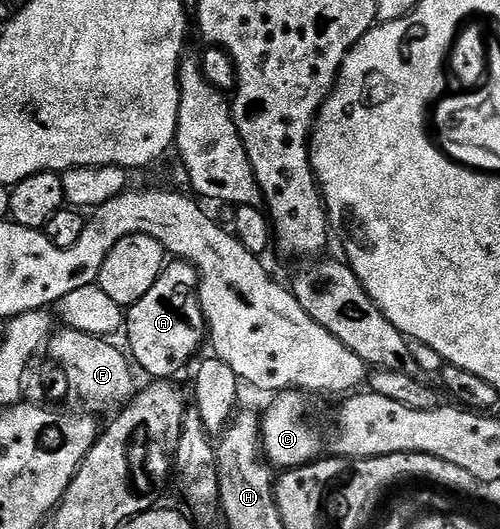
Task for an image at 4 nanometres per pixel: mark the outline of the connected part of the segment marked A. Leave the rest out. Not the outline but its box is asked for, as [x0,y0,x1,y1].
[126,259,208,378]

